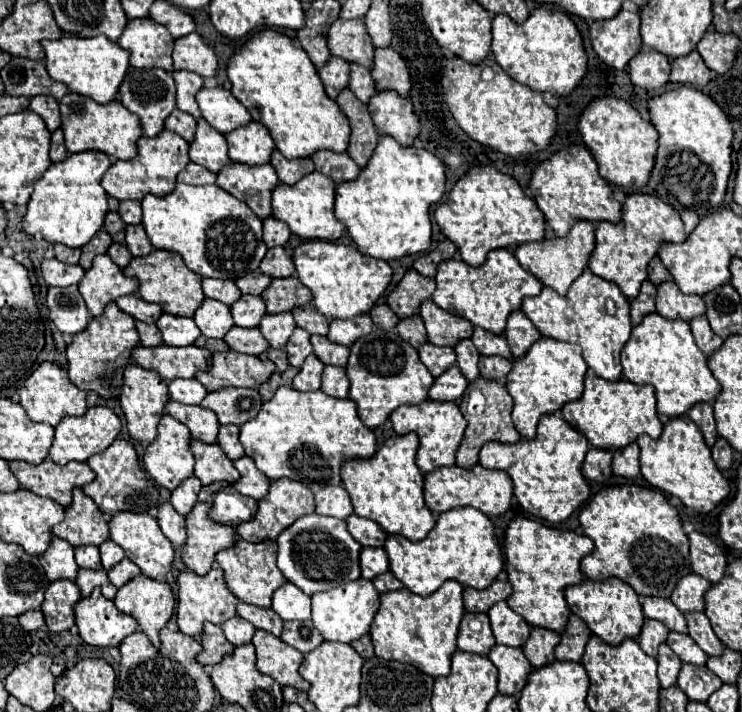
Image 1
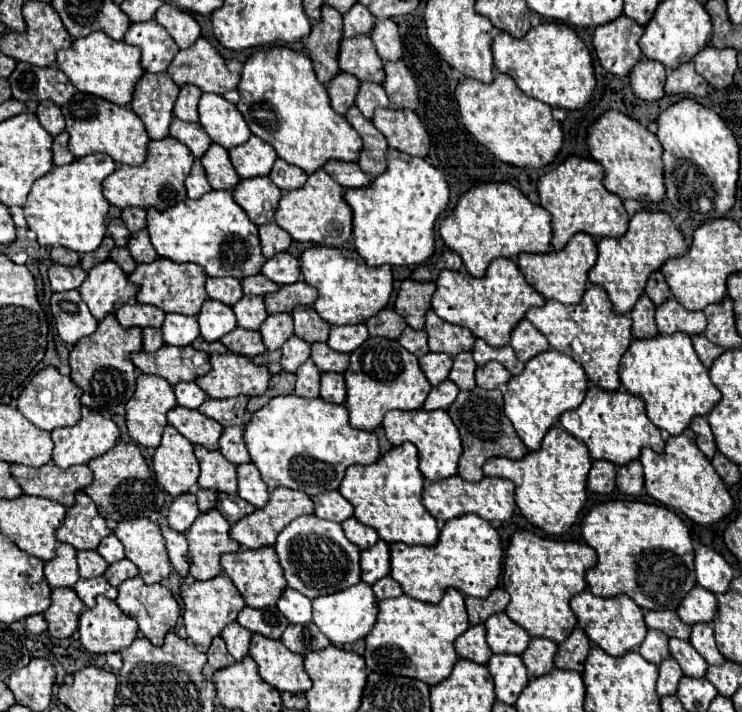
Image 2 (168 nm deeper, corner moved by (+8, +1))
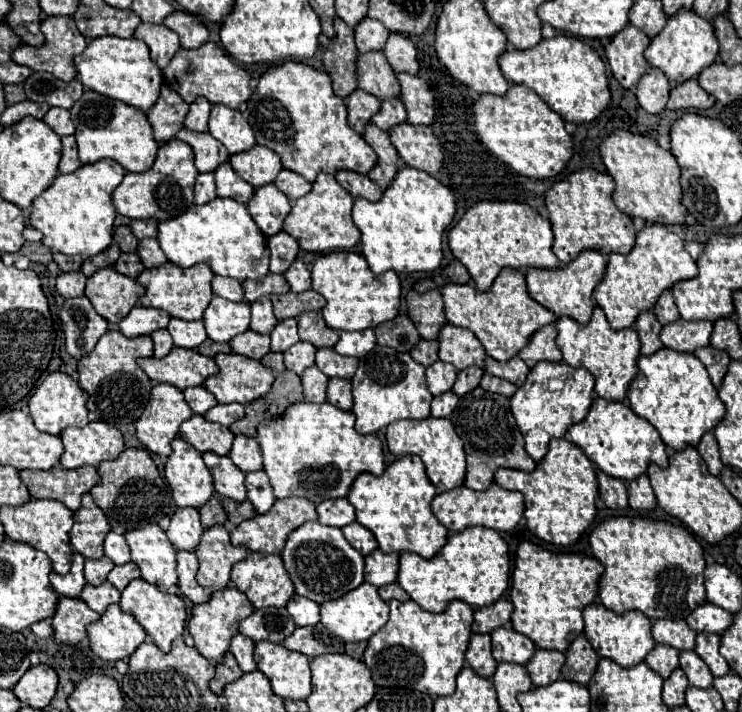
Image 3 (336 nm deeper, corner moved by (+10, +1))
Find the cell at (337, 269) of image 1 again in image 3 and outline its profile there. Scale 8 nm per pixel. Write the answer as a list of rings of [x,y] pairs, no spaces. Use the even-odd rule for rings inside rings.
[[[332,251],[328,255],[320,255],[312,267],[312,289],[318,291],[326,299],[326,305],[322,309],[322,317],[326,321],[326,325],[336,331],[362,331],[366,327],[376,327],[384,321],[394,319],[400,309],[398,275],[396,273],[382,273],[380,277],[376,277],[368,269],[366,259],[360,253],[352,253],[352,251]]]

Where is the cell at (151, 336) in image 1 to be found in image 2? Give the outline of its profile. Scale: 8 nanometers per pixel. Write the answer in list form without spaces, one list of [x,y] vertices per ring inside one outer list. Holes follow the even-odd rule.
[[[144,329],[144,351],[146,353],[154,353],[158,351],[160,347],[164,345],[164,339],[162,339],[162,331],[160,329]]]

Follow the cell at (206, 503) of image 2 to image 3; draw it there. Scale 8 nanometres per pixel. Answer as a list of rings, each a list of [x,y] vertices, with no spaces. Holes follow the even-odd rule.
[[[216,495],[208,503],[204,503],[198,511],[200,511],[204,527],[212,527],[216,523],[226,521],[226,511],[224,511],[224,507],[222,507],[222,503],[220,503],[220,499]]]

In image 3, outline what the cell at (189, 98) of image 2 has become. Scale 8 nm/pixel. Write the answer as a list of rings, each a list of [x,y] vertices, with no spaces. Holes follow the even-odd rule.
[[[200,97],[200,101],[194,101],[190,105],[188,115],[184,119],[184,127],[192,131],[208,131],[208,113],[210,105],[208,101],[204,101],[204,97]]]

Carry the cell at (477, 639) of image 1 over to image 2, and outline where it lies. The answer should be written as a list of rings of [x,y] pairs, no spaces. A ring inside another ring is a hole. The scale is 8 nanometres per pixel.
[[[474,625],[466,633],[456,639],[456,651],[462,659],[470,659],[474,663],[486,665],[492,657],[492,651],[486,643],[486,629],[484,625]]]

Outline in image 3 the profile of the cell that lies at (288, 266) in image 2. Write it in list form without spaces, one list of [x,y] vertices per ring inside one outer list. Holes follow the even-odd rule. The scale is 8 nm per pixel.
[[[300,259],[292,261],[292,265],[288,267],[288,271],[284,271],[284,279],[288,281],[290,289],[296,291],[296,293],[302,293],[302,291],[310,289],[310,285],[312,285],[310,271],[308,271],[308,267]]]

